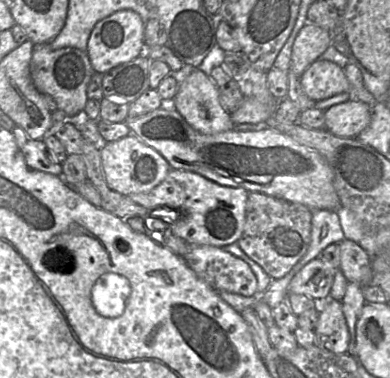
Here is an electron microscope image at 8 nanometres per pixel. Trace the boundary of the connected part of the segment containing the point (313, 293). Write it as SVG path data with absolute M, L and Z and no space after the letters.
M315 258L300 269L291 280L288 294L302 294L315 300L315 304L329 297L335 269L320 258Z

